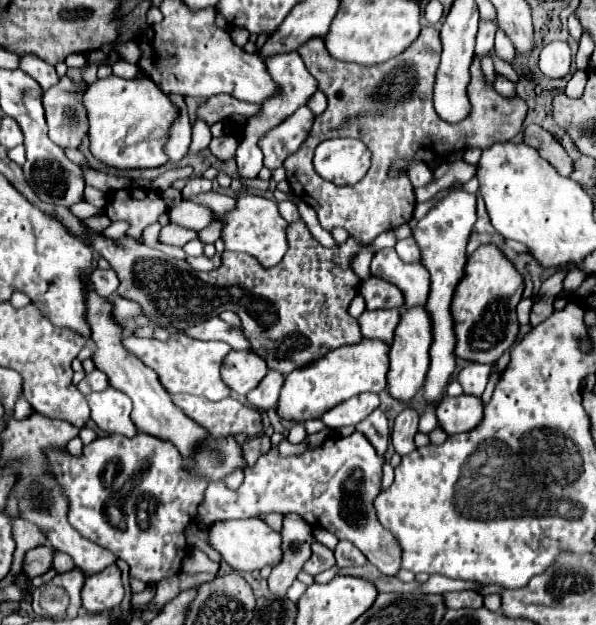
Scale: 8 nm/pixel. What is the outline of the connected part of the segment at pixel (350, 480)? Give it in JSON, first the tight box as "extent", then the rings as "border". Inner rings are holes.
{"extent":[197,431,401,577],"border":[[[359,431],[349,437],[329,437],[323,445],[291,457],[281,457],[271,447],[255,465],[245,467],[245,479],[237,491],[227,489],[225,483],[211,483],[197,513],[205,525],[217,519],[247,519],[263,513],[297,513],[311,527],[323,527],[337,539],[351,541],[381,573],[395,577],[401,569],[401,547],[393,533],[379,523],[373,507],[381,491],[383,465],[385,457]]]}

